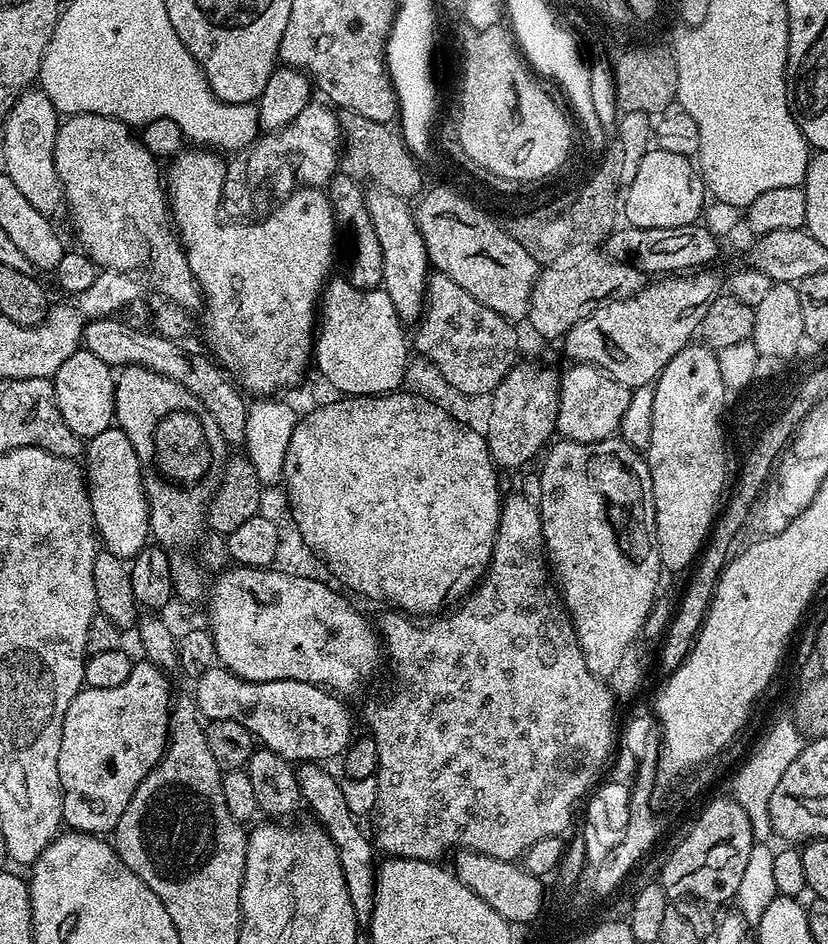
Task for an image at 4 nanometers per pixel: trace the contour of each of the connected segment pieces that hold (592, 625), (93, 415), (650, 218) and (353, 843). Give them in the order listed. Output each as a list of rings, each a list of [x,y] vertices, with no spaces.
[[[560,438],[547,449],[543,460],[538,507],[550,572],[576,628],[586,666],[597,678],[609,678],[618,670],[623,656],[637,643],[636,635],[643,630],[652,612],[662,577],[648,461],[622,438],[593,444]]]
[[[78,350],[58,366],[51,382],[58,414],[62,414],[62,422],[66,422],[76,436],[89,438],[113,427],[116,419],[116,376],[113,368],[102,362],[102,358],[86,350]]]
[[[652,146],[642,162],[638,162],[638,174],[626,189],[622,216],[634,228],[673,228],[695,224],[701,219],[704,196],[706,200],[704,177],[689,157]]]
[[[306,760],[295,765],[296,781],[300,787],[301,801],[313,812],[315,821],[323,828],[324,833],[334,842],[338,850],[338,862],[342,866],[342,878],[346,878],[346,890],[350,894],[350,906],[356,911],[356,923],[368,926],[372,923],[374,898],[376,897],[376,874],[378,871],[377,849],[373,841],[360,829],[361,821],[346,806],[346,798],[342,795],[342,786],[337,777],[327,772],[323,763]]]

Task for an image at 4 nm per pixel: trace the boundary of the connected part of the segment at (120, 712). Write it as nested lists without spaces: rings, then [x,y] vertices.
[[[147,658],[133,663],[130,678],[119,686],[109,688],[81,688],[70,702],[62,722],[62,746],[58,750],[58,778],[64,811],[63,823],[74,832],[108,834],[115,829],[122,810],[134,798],[134,790],[150,774],[150,770],[164,757],[168,746],[168,717],[172,715],[174,691],[168,685],[165,669]]]

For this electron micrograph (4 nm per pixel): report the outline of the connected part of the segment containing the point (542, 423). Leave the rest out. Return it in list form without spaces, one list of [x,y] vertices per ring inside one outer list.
[[[523,364],[508,371],[490,397],[488,452],[493,464],[504,470],[515,470],[539,457],[556,432],[561,373],[540,364]]]

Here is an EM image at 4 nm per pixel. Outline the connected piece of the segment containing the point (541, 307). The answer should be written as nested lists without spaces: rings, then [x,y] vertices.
[[[605,254],[600,259],[600,264],[594,262],[592,266],[580,266],[580,268],[555,268],[550,266],[543,269],[537,275],[536,285],[532,287],[532,301],[528,304],[527,323],[532,323],[532,328],[540,336],[552,340],[563,338],[582,318],[586,318],[601,304],[613,299],[617,294],[621,297],[633,295],[645,287],[646,280],[640,269],[633,268],[627,263],[614,260],[611,256]]]

